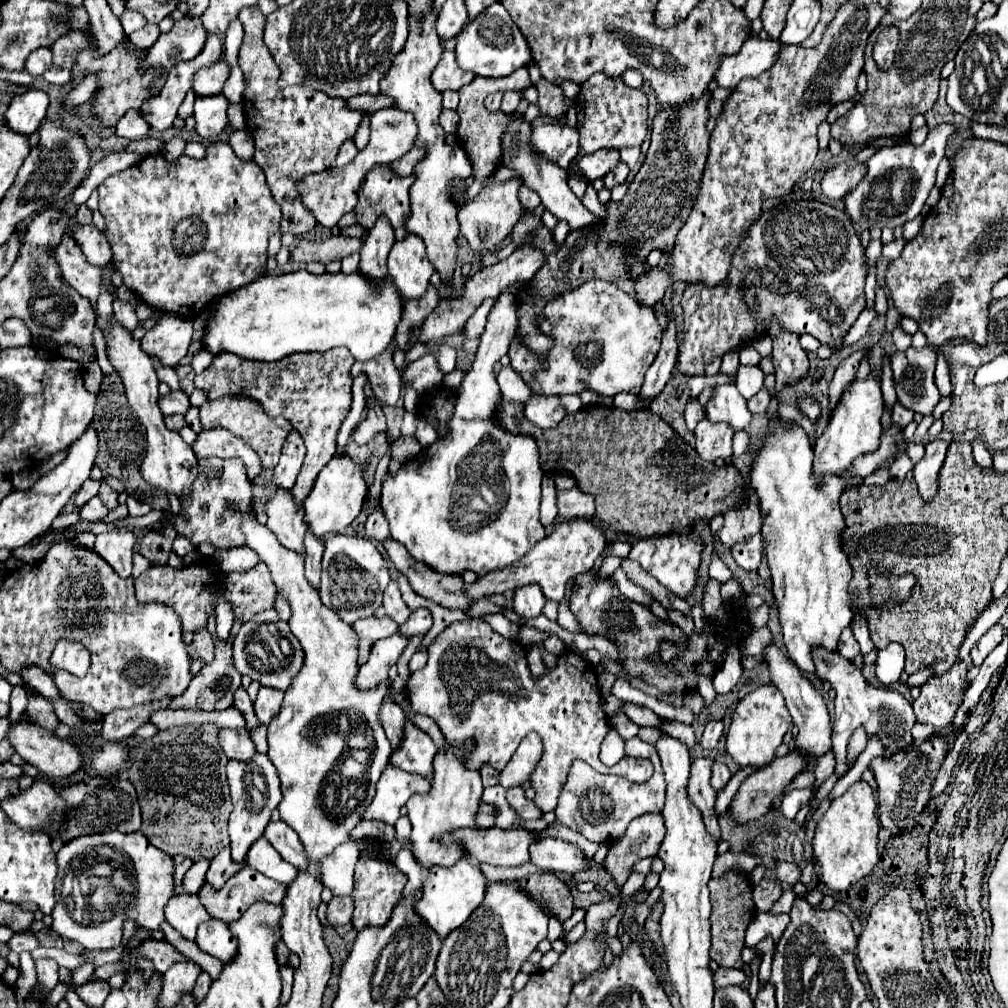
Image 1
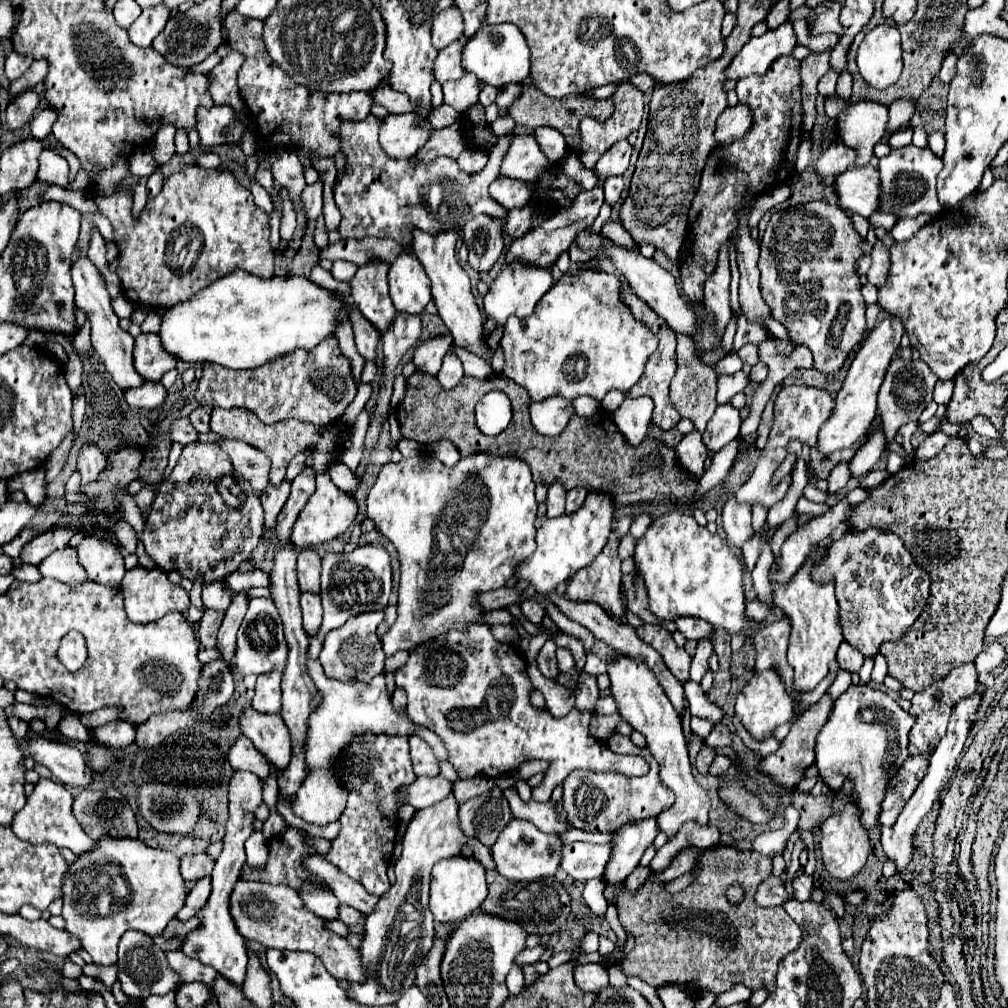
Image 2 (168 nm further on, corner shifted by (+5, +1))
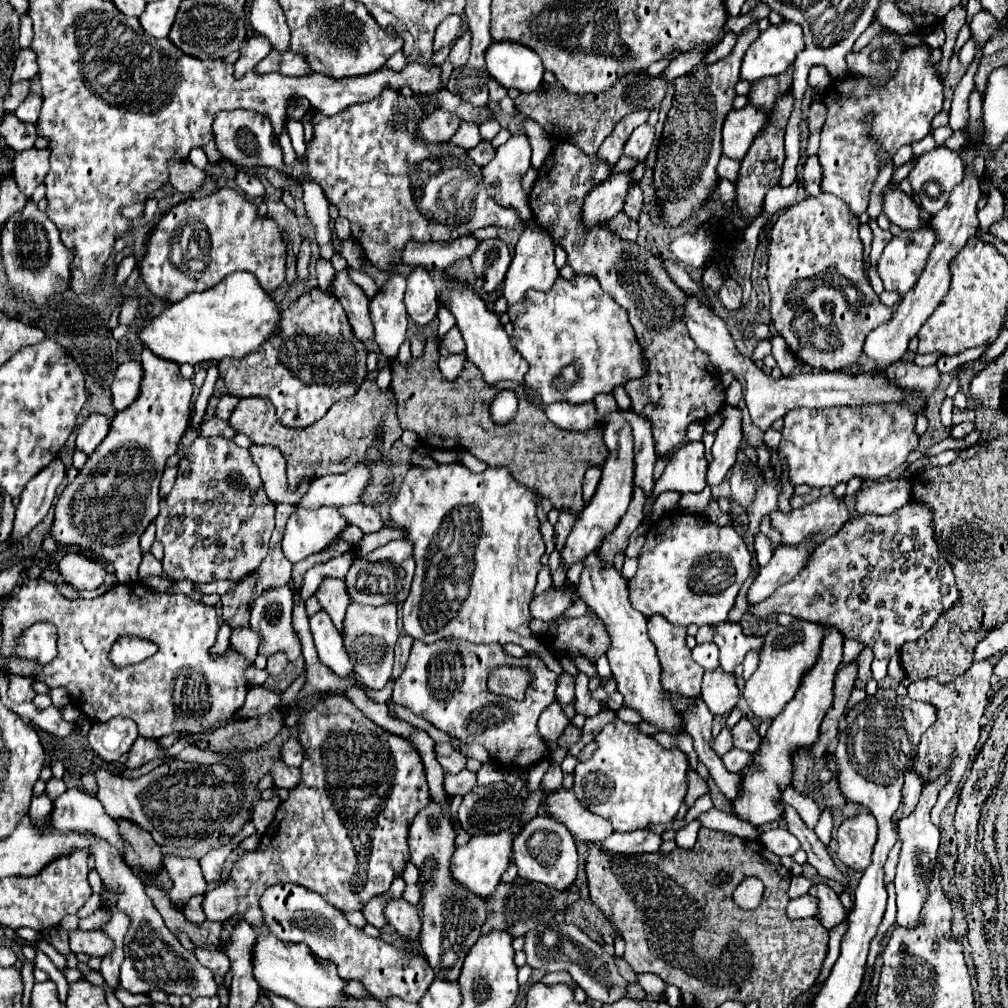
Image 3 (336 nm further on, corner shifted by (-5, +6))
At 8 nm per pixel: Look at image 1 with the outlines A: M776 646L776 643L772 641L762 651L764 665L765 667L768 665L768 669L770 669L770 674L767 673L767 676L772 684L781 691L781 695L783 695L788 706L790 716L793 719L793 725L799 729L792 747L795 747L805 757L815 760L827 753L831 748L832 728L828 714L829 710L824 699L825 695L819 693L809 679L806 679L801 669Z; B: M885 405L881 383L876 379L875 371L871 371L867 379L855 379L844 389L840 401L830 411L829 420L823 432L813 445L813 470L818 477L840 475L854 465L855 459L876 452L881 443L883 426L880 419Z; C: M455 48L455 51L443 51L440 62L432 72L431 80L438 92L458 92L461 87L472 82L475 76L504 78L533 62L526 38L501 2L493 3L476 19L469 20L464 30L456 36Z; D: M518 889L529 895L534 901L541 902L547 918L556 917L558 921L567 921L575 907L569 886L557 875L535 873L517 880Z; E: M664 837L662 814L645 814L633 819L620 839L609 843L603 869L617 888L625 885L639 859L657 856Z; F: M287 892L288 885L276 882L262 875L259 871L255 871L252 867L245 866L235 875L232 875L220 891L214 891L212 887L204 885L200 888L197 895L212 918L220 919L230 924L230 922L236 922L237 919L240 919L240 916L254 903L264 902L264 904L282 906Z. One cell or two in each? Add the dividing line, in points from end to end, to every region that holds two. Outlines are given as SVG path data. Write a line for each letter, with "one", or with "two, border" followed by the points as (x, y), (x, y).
A: one
B: one
C: two, border (455, 51), (454, 56), (457, 63), (475, 75)
D: one
E: one
F: one

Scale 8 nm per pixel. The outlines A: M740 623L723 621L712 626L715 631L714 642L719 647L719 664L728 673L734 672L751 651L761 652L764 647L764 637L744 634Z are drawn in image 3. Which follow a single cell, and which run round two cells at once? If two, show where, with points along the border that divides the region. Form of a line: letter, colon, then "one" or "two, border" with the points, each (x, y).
A: one

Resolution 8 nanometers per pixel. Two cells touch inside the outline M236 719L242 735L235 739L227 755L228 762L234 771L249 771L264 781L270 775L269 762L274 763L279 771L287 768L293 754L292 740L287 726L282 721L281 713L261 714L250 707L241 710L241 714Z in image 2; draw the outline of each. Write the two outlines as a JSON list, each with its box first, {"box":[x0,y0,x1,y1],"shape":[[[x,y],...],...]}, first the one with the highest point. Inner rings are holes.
[{"box":[236,707,293,771],"shape":[[[250,707],[241,710],[236,719],[242,735],[253,742],[264,759],[274,763],[279,771],[287,768],[293,754],[292,740],[281,713],[261,714]]]},{"box":[227,735,270,780],"shape":[[[244,735],[235,739],[228,751],[227,759],[233,770],[249,771],[261,780],[270,775],[269,761],[256,750],[253,742]]]}]

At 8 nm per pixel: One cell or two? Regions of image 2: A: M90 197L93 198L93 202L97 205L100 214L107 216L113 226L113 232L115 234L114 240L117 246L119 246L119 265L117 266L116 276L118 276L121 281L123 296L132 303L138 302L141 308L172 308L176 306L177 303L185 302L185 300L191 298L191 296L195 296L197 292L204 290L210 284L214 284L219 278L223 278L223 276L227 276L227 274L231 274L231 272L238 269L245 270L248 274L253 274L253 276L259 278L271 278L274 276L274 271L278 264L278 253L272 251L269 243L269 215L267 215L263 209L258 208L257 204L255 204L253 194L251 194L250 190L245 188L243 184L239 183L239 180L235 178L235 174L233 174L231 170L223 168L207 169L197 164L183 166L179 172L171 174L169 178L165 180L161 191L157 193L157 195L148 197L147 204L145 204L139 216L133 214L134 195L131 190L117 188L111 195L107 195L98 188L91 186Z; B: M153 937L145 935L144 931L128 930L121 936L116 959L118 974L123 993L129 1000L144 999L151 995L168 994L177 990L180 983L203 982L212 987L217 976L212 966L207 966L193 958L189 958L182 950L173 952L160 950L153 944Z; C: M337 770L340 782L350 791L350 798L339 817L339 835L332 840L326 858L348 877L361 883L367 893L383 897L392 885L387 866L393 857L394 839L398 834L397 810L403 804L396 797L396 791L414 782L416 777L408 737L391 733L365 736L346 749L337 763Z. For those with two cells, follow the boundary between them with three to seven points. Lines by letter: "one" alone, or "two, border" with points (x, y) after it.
A: one
B: two, border (166, 951), (165, 959), (167, 964), (178, 976), (180, 982)
C: one

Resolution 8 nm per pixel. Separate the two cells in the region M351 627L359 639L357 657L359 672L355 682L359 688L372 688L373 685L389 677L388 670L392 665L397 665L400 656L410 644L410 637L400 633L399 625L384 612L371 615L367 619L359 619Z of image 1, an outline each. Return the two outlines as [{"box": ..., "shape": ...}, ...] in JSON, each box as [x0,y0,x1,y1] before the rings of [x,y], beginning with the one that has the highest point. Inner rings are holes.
[{"box":[351,612,399,666],"shape":[[[384,612],[371,615],[367,619],[359,619],[351,627],[353,627],[354,632],[357,634],[357,639],[359,639],[357,657],[359,666],[367,663],[374,644],[379,639],[385,639],[385,637],[389,637],[396,630],[399,630],[399,625]]]},{"box":[355,630,410,688],"shape":[[[396,630],[394,634],[379,639],[368,658],[366,664],[359,666],[355,682],[359,688],[372,688],[389,676],[389,669],[397,665],[400,656],[410,644],[410,637]]]}]

